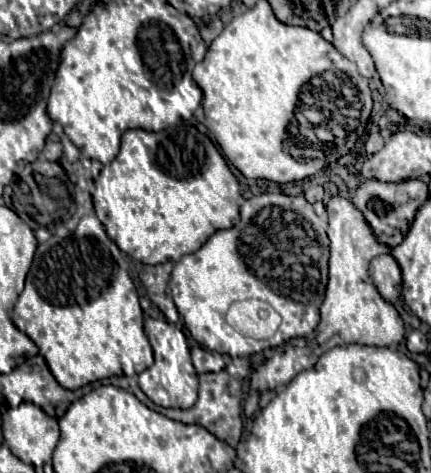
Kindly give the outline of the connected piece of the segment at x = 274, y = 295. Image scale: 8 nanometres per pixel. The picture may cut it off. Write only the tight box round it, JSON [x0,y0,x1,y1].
[171,194,329,358]

